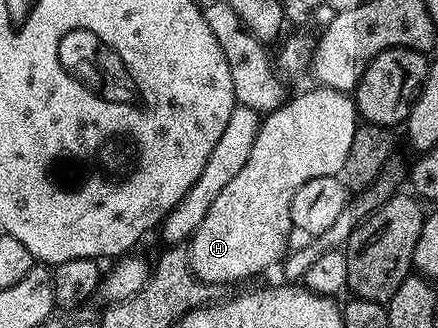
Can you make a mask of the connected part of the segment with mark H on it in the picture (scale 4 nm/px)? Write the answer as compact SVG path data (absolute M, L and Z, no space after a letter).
M289 98L278 110L261 119L246 166L242 166L226 190L214 198L206 210L206 218L202 218L202 226L198 226L190 238L188 261L197 280L225 286L256 276L271 264L279 265L290 248L288 235L294 232L290 222L290 198L294 198L294 190L310 182L310 178L339 176L346 162L346 146L340 150L322 150L328 146L308 144L308 148L302 150L298 122L292 120L294 110L296 106L290 106Z

